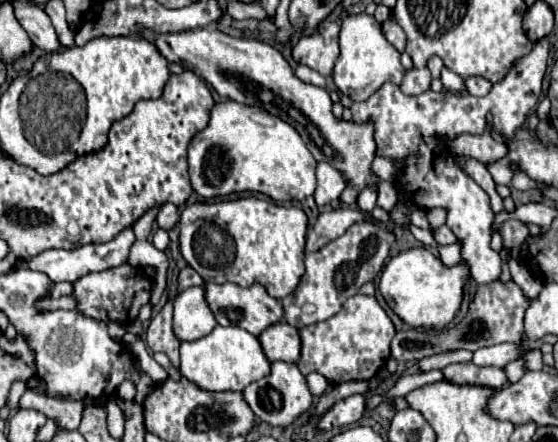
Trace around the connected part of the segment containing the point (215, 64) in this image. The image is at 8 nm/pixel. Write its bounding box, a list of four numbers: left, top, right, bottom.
[153,29,397,211]

